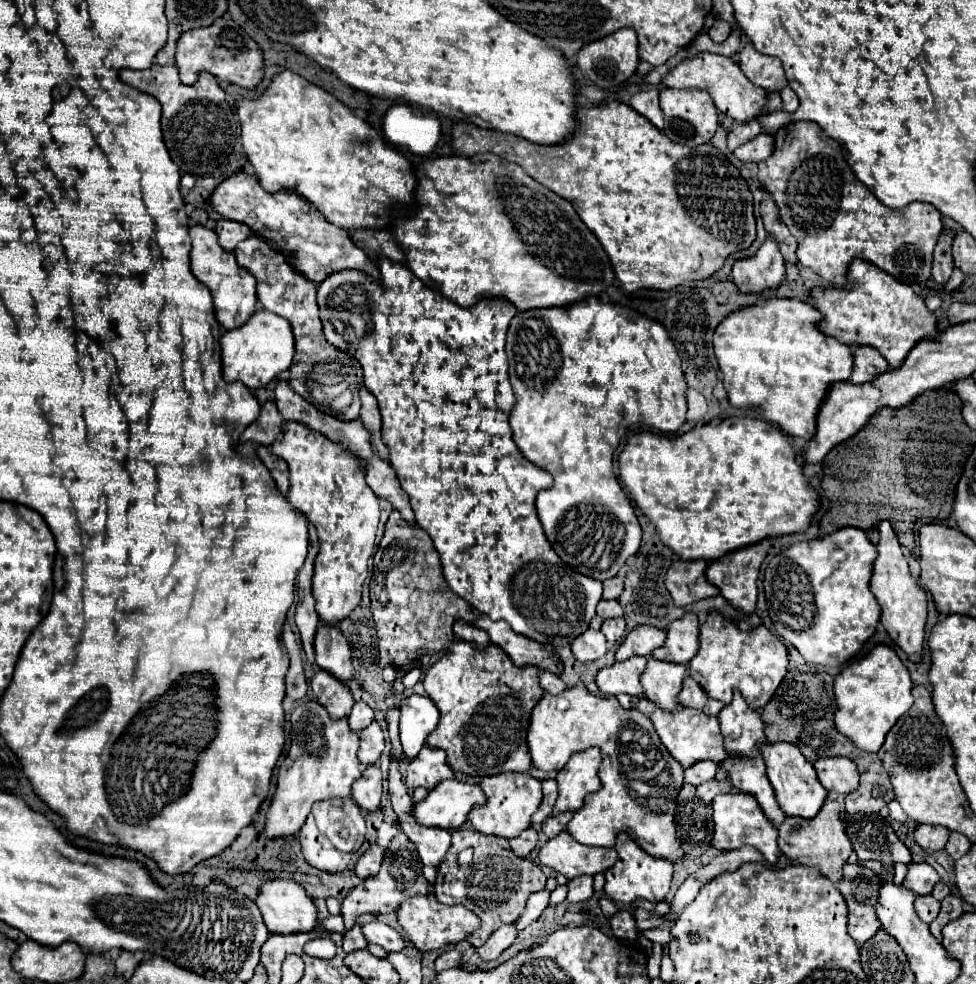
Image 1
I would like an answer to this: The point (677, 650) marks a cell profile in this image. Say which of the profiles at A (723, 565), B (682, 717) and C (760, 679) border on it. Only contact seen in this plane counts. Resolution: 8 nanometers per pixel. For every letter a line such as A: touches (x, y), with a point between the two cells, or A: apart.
A: apart
B: apart
C: touches (699, 646)

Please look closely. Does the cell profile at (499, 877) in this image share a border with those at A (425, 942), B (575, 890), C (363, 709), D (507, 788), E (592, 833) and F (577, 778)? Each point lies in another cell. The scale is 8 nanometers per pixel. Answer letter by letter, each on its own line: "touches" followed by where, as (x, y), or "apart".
A: touches (460, 904)
B: apart
C: apart
D: touches (490, 834)
E: apart
F: apart

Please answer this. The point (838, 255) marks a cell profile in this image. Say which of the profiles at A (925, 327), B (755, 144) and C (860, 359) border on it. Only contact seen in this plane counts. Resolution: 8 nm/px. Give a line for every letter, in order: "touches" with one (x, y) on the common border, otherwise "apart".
A: touches (877, 267)
B: touches (772, 150)
C: apart

